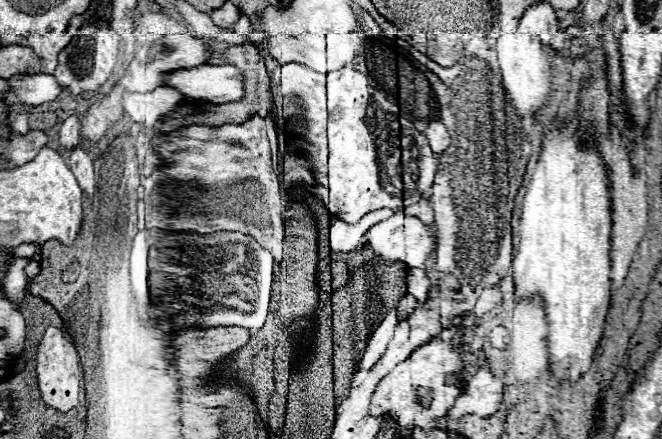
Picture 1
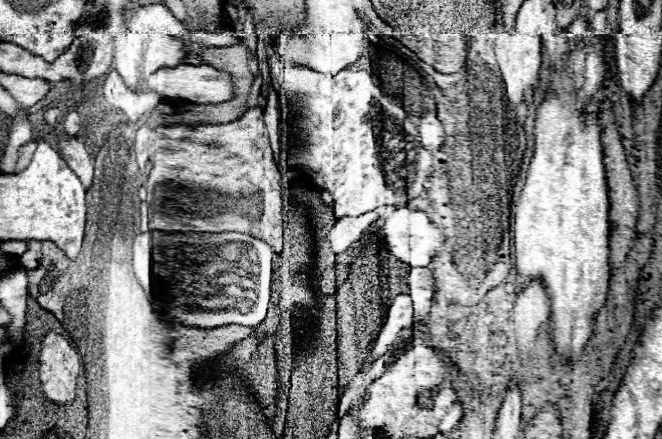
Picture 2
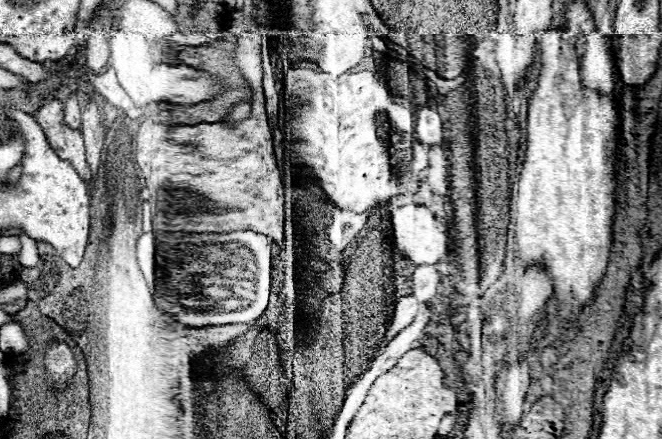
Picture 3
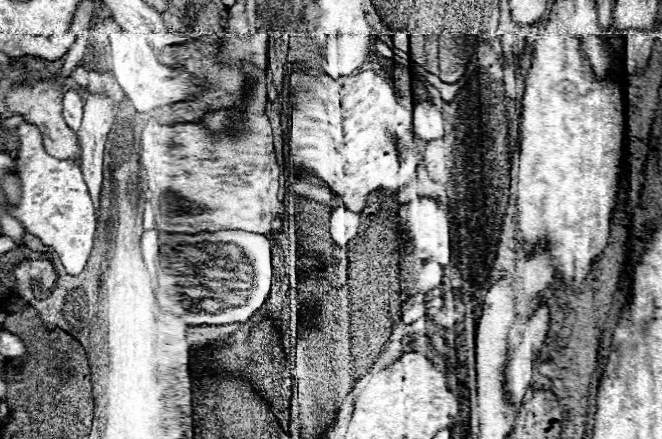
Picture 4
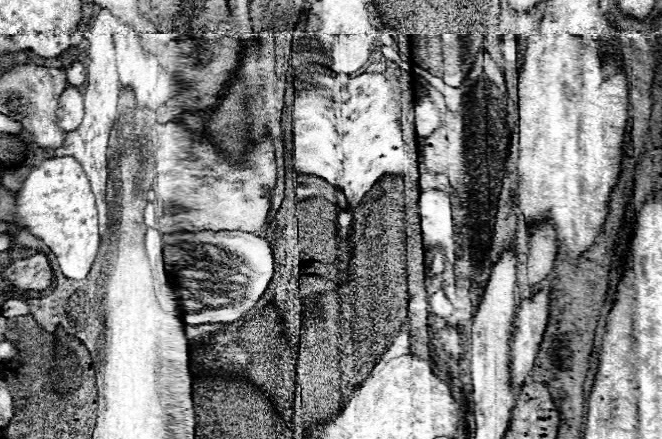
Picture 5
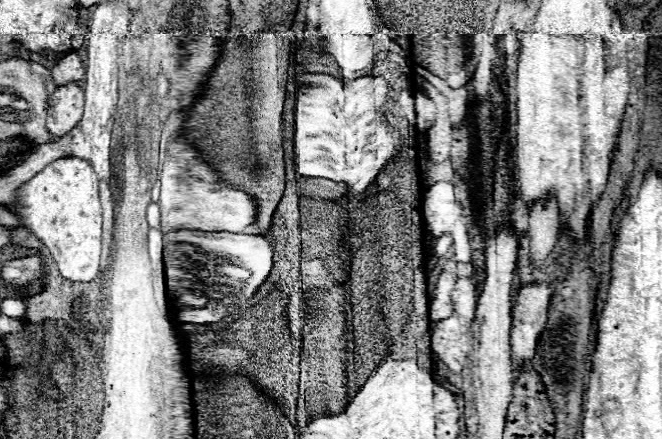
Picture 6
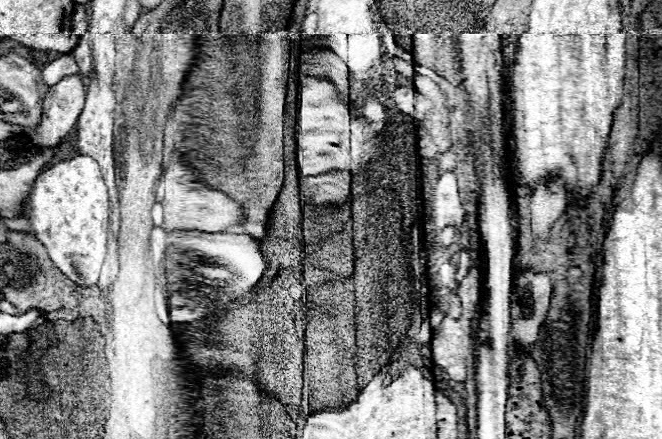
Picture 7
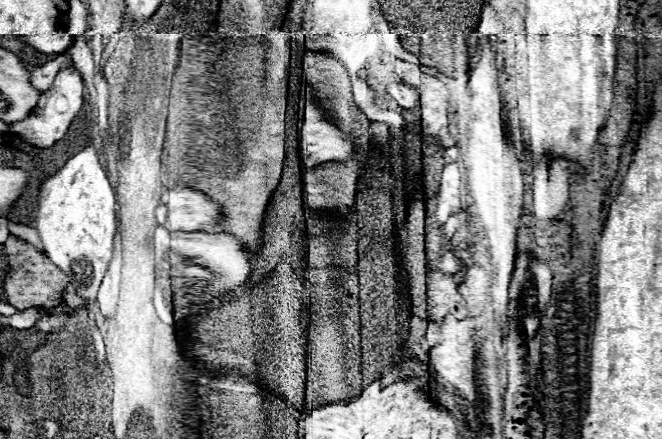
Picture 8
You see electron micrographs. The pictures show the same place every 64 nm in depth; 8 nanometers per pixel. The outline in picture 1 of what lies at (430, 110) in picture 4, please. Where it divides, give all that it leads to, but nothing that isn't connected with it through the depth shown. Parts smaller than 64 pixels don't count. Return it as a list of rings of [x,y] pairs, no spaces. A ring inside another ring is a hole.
[[[428,120],[428,122],[424,124],[422,134],[426,136],[428,146],[430,146],[432,152],[436,152],[436,154],[444,152],[444,150],[448,148],[448,144],[450,144],[450,134],[448,134],[446,126],[444,126],[440,120]]]

